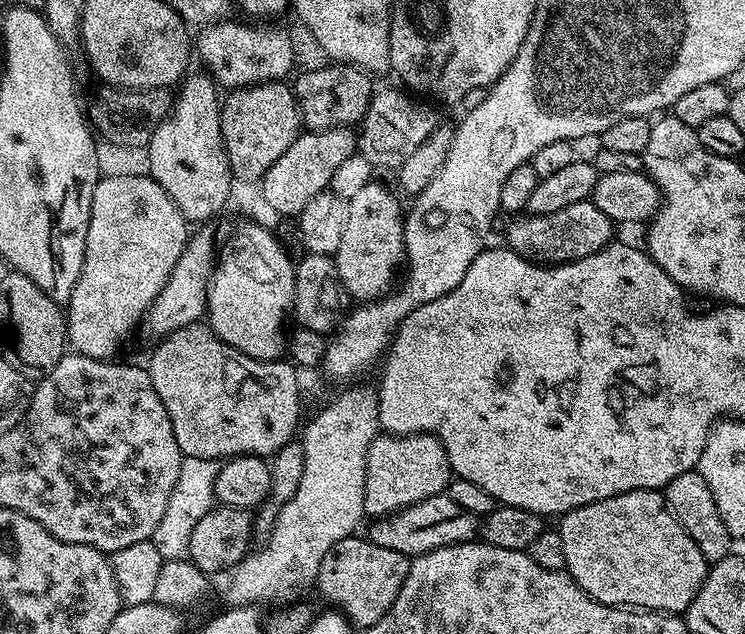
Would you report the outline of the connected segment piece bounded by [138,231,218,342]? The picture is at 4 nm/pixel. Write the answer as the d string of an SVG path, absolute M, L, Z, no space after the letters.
M193 231L188 238L188 244L182 250L166 286L154 298L154 302L146 310L138 325L138 336L151 342L159 342L172 332L193 327L196 320L205 315L208 307L208 281L212 279L212 270L218 259L218 244L212 241L208 232Z

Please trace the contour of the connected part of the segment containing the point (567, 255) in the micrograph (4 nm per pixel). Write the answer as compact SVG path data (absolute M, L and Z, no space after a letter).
M591 199L574 202L574 206L566 206L566 210L558 210L554 214L533 216L520 214L508 228L507 247L517 252L523 260L531 260L534 264L555 266L557 264L573 264L575 260L586 258L598 250L607 248L613 243L613 220L598 210Z

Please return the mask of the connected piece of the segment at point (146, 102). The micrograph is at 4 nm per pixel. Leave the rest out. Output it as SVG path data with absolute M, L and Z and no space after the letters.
M100 86L96 97L86 104L86 119L101 141L109 140L116 148L147 149L154 130L172 110L172 88L113 88Z

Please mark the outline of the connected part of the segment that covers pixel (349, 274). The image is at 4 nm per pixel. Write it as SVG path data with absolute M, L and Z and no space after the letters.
M377 182L364 185L347 202L349 213L346 217L346 228L334 255L338 278L351 299L353 296L356 302L375 302L388 295L393 287L392 275L405 259L406 216L402 208L400 212L400 204L396 201L395 194Z

